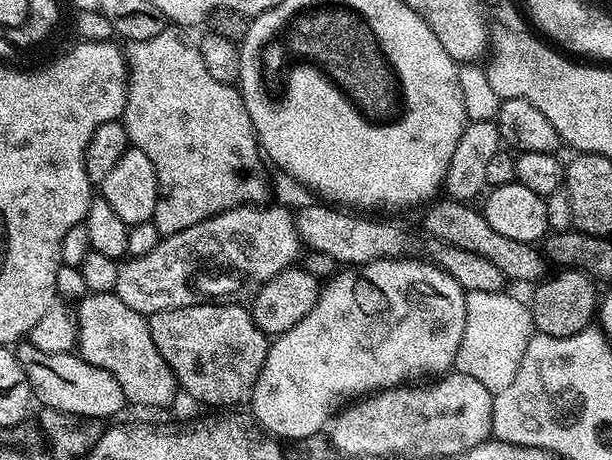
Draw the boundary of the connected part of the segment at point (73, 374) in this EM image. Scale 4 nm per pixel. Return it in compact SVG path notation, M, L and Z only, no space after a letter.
M22 341L17 344L16 354L20 361L20 369L24 369L26 387L32 392L33 398L35 395L39 399L42 407L51 407L60 409L64 413L87 415L93 419L106 421L109 420L109 415L114 415L121 407L127 406L116 377L84 361L77 353L69 355L44 353L44 349L36 349L36 345Z

